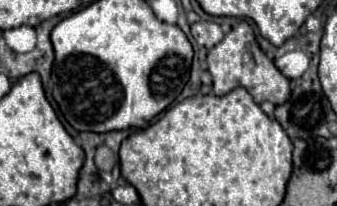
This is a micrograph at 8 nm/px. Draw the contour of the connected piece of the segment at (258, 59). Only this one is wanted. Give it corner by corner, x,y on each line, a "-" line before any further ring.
240,21
236,27
232,27
232,31
226,33
226,37
208,51
206,61
214,81
214,95
226,95
236,87
244,87
256,103
272,101
274,105
284,103
290,95
290,81
276,69
272,59
262,53
248,21

